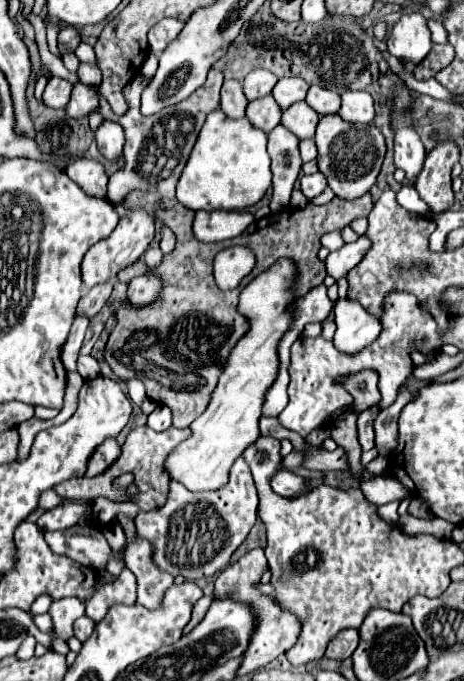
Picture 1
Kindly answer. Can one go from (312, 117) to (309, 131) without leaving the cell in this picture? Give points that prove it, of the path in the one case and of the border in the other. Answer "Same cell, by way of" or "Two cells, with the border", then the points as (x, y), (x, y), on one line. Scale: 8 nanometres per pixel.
Same cell, by way of (305, 121)

